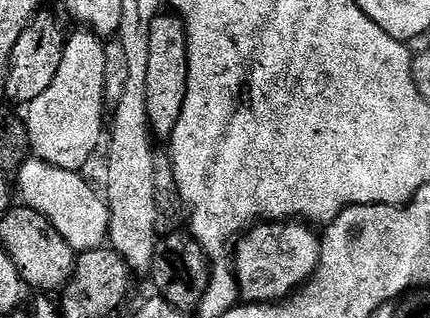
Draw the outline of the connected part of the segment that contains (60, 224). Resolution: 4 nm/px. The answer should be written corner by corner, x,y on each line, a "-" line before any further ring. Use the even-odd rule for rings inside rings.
30,157
24,161
24,163
20,166
16,173
16,178
18,178
18,185
16,181
16,187
18,190
18,187
20,189
20,193
23,197
21,199
23,201
23,204
27,207
30,207
32,209
35,209
36,212
41,213
44,215
44,217
47,217
49,221
51,221
54,229
60,233
63,242
67,245
73,248
73,250
76,253
81,253
84,251
92,251
95,253
101,252
103,250
105,241
107,240
108,234
110,232
110,225
111,225
111,217
110,217
110,211
108,209
107,202
101,197
101,194
99,195
90,187
89,183
83,178
84,175
80,174
79,172
70,171
70,170
64,170
60,169
59,167
48,165
47,162
45,162
43,159
37,158
37,157

